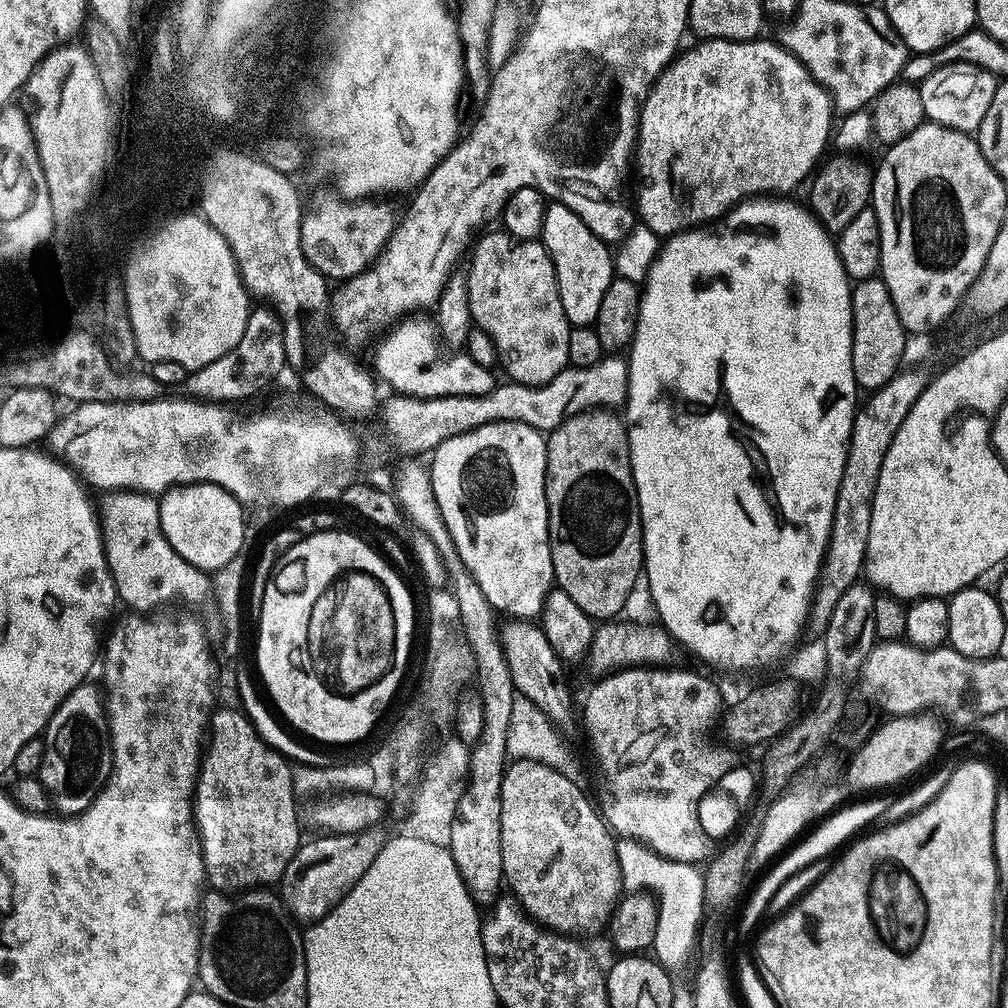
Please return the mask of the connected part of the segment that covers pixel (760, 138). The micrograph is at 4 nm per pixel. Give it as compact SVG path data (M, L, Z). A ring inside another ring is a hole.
M701 39L696 44L697 48L692 48L689 52L681 51L673 59L645 96L640 106L640 125L637 127L634 149L634 172L636 168L634 208L638 213L639 223L645 224L659 238L675 236L678 232L687 232L697 226L711 225L719 221L733 206L749 198L756 198L761 194L791 193L798 182L813 175L814 169L821 163L825 155L824 147L830 144L830 133L834 128L834 119L832 120L834 109L828 91L808 73L797 56L787 52L775 39L762 39L744 41Z

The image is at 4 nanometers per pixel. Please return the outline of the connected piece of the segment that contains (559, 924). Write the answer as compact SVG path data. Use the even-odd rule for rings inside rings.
M522 760L507 765L502 782L502 818L500 819L500 833L502 834L502 870L504 879L511 895L515 896L517 904L540 925L541 928L557 934L580 934L576 932L596 932L600 927L607 925L616 911L616 905L622 896L622 883L620 875L620 859L616 853L617 837L611 828L604 822L597 805L592 804L584 797L584 792L568 776L563 776L559 767L551 763L539 763L535 760Z

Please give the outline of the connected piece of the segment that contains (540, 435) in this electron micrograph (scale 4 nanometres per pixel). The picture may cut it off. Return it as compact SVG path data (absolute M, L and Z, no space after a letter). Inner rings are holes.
M494 422L486 426L478 426L478 430L470 430L466 434L446 438L446 442L439 444L430 456L434 498L438 502L438 510L442 510L442 522L446 522L446 530L450 530L450 538L454 538L454 546L458 546L458 554L462 558L462 562L470 570L474 582L478 582L478 586L482 586L482 594L486 594L490 606L497 613L505 612L505 617L508 618L531 621L533 618L539 617L541 609L544 608L544 599L554 587L552 547L548 541L548 507L544 493L547 449L545 433L538 431L537 428L531 428L522 422Z

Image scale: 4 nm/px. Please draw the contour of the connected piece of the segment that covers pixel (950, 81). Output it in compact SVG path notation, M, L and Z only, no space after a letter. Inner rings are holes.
M947 64L919 81L922 110L931 123L975 134L982 118L986 118L986 110L990 110L990 101L994 98L997 83L997 76L973 64Z

